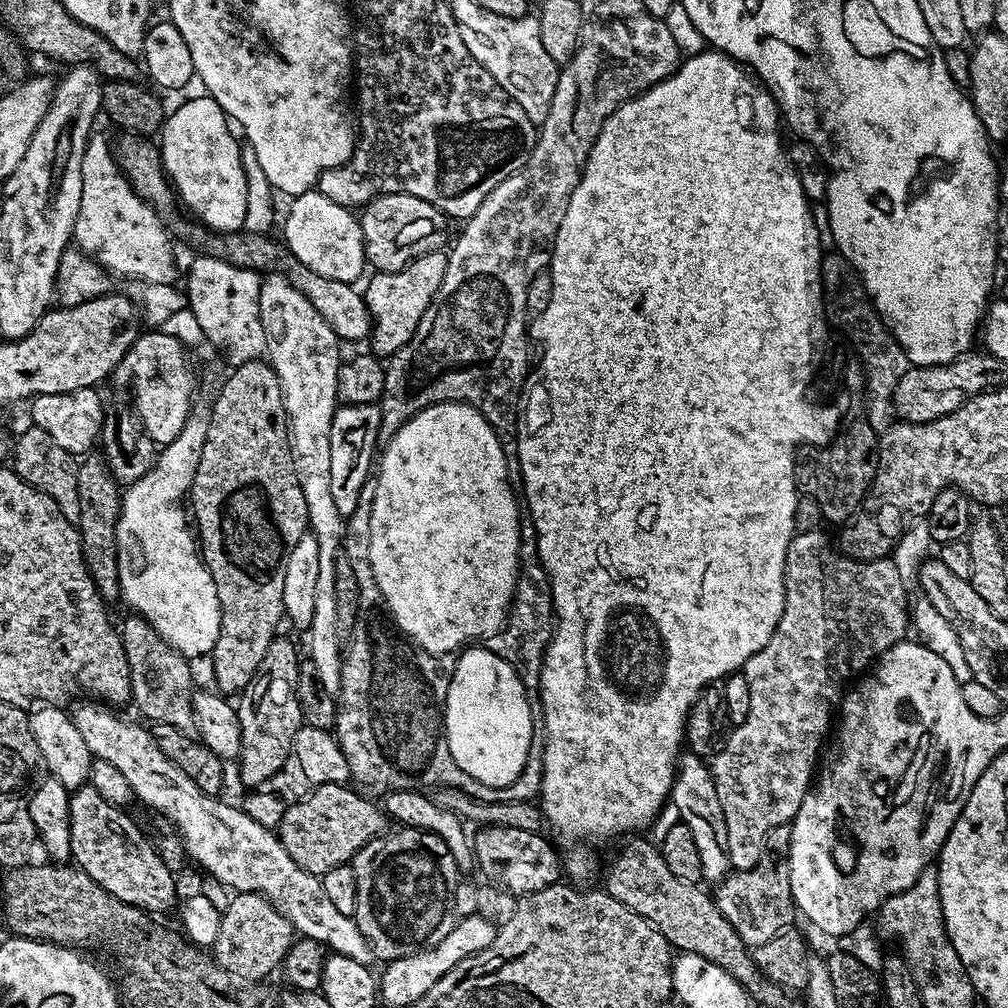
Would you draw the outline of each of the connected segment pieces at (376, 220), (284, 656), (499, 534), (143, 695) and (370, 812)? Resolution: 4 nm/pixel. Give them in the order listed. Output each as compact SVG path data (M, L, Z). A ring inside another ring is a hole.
M391 192L374 197L369 204L363 205L358 217L364 235L367 263L376 272L397 272L414 258L439 252L445 247L444 243L449 243L449 217L430 202L414 198L405 192Z
M277 638L266 646L266 654L258 666L255 678L252 683L244 689L238 700L236 708L236 717L240 723L240 755L238 765L240 764L240 780L245 784L248 790L256 790L264 786L271 776L279 777L284 770L284 763L290 754L290 746L294 742L294 734L304 724L302 710L298 702L296 687L298 686L298 674L300 673L301 653L296 653L296 648L288 640Z
M431 404L397 428L400 429L385 450L383 447L382 460L378 462L380 474L374 482L371 579L376 580L374 588L379 599L392 604L387 615L395 624L404 624L420 644L426 645L426 650L460 650L460 640L476 642L488 628L496 628L496 620L500 620L500 612L508 604L508 592L512 592L512 572L520 565L522 518L512 488L507 484L510 456L504 453L496 429L469 404Z
M128 614L118 628L120 641L126 650L126 662L130 666L130 686L133 705L140 707L142 715L152 724L174 726L189 734L196 732L192 713L192 668L189 657L176 652L163 640L141 616Z
M323 784L307 796L287 805L278 827L278 835L286 854L290 854L290 858L294 858L302 870L323 878L330 870L334 870L334 866L352 861L362 846L385 831L386 816L381 805L371 804L359 794L364 795L352 786Z

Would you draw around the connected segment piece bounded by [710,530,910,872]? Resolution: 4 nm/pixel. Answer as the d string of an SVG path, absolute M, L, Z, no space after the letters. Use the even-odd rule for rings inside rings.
M824 530L793 535L786 554L784 585L786 602L778 626L770 642L751 656L742 669L746 686L750 686L750 714L746 714L746 722L729 731L724 747L710 760L714 786L718 786L718 802L722 802L722 814L726 814L728 857L738 872L750 870L758 862L764 853L766 834L774 826L791 824L798 814L802 798L806 798L814 783L820 747L823 744L825 747L829 739L834 713L846 689L861 673L871 669L883 652L910 632L908 588L893 561L852 560L837 550L833 541L832 544L828 541Z

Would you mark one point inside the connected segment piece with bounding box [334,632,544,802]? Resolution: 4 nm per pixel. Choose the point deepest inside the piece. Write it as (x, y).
(390, 721)

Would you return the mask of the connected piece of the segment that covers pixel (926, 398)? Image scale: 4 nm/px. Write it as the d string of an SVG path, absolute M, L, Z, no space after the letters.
M965 354L952 364L909 367L908 372L902 374L902 382L898 382L892 395L892 405L896 407L897 417L910 424L925 424L958 410L967 400L973 400L981 392L995 389L1001 383L1001 361L987 354L971 355Z

